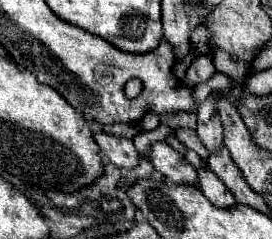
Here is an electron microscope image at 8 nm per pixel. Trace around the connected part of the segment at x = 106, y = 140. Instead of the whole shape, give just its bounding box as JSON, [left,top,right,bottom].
[95,133,139,167]

